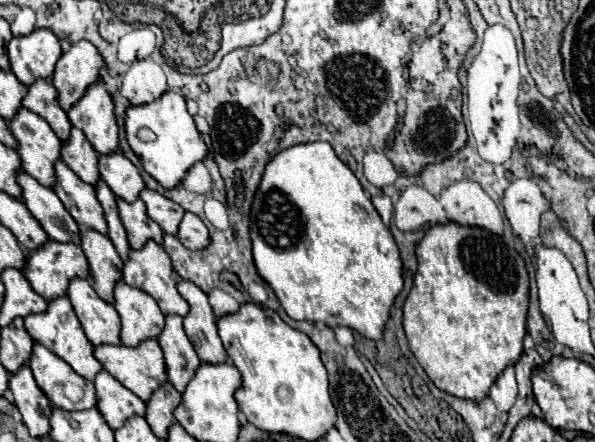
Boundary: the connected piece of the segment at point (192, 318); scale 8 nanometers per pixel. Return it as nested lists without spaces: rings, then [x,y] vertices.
[[[188,280],[178,282],[178,292],[190,304],[190,312],[184,318],[184,330],[200,356],[202,362],[208,364],[224,364],[228,354],[224,352],[224,344],[218,336],[216,328],[216,314],[208,302],[208,296]]]

